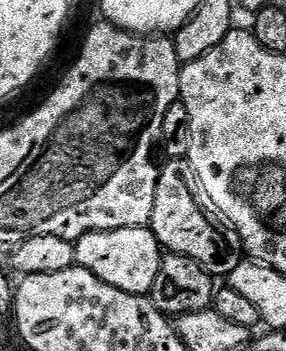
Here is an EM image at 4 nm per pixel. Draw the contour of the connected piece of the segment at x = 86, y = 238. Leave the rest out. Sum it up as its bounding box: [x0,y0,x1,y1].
[74,228,162,297]

